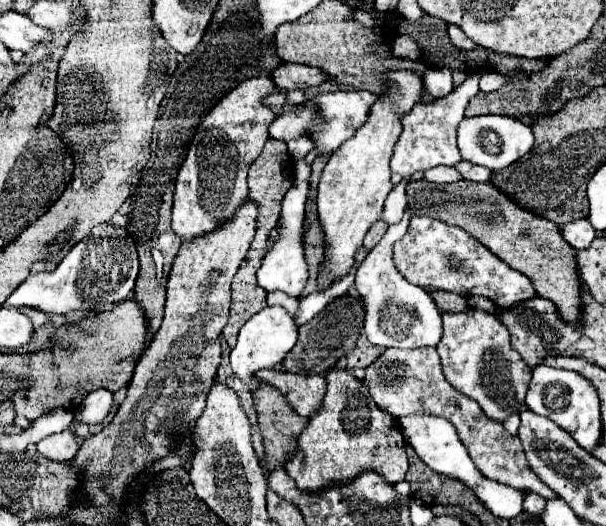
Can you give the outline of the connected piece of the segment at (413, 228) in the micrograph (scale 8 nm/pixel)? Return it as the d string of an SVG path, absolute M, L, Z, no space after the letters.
M425 216L411 218L407 234L393 246L393 260L407 282L415 286L455 292L461 296L481 294L495 302L497 310L503 312L505 308L513 308L515 304L531 300L535 294L535 288L525 274L499 260L465 230Z

